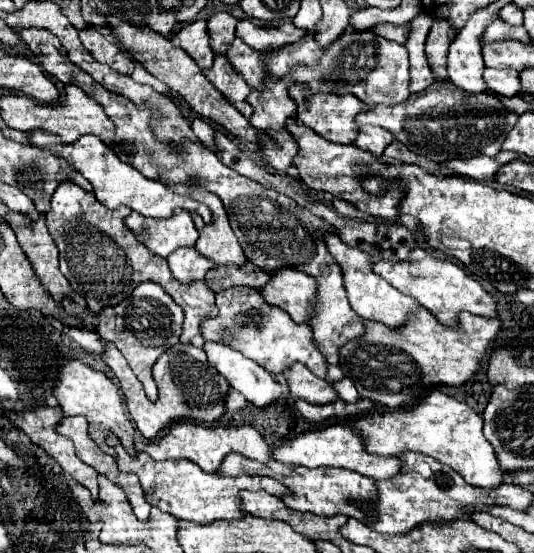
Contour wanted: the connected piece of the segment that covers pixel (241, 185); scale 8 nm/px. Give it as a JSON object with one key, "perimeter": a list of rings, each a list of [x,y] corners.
{"perimeter":[[[24,28],[18,32],[20,40],[28,44],[30,52],[40,60],[44,70],[50,76],[56,76],[62,84],[76,84],[80,86],[88,96],[92,96],[108,114],[108,118],[116,126],[114,142],[110,144],[112,152],[120,156],[120,160],[132,164],[136,170],[140,170],[144,176],[152,180],[160,180],[164,184],[198,184],[222,198],[224,208],[230,218],[230,226],[246,254],[246,258],[256,264],[258,268],[264,268],[266,272],[274,272],[280,268],[294,268],[300,270],[316,280],[316,316],[308,320],[308,326],[312,328],[314,344],[324,352],[328,364],[338,364],[338,348],[358,338],[364,332],[362,318],[350,308],[344,284],[342,284],[342,272],[340,266],[330,256],[326,244],[324,244],[324,232],[332,232],[334,228],[326,224],[322,218],[314,216],[306,208],[300,208],[292,198],[282,196],[274,190],[264,188],[262,184],[256,184],[250,178],[240,176],[232,168],[224,166],[218,156],[204,148],[202,144],[188,142],[182,150],[170,148],[168,144],[162,144],[154,138],[154,132],[150,128],[150,110],[148,108],[136,108],[128,98],[108,92],[98,82],[94,82],[86,72],[76,68],[76,64],[68,62],[66,54],[62,52],[60,40],[44,28]]]}

